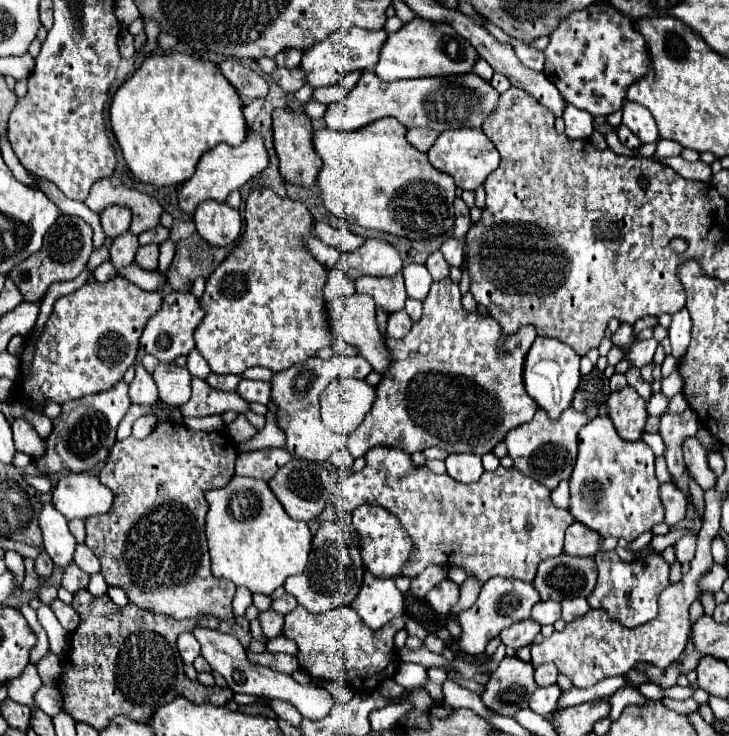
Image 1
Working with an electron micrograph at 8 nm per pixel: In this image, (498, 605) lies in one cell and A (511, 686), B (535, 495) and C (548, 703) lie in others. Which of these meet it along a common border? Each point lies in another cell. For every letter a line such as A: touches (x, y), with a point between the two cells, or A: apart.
A: apart
B: touches (507, 577)
C: apart

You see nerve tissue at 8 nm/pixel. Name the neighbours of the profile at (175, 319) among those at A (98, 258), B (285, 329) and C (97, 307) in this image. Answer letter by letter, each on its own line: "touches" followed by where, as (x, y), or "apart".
A: apart
B: touches (199, 323)
C: touches (146, 322)

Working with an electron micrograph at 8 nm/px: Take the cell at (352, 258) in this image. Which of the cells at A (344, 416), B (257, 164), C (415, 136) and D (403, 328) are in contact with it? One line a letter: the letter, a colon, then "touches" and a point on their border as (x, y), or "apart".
A: apart
B: apart
C: apart
D: apart

